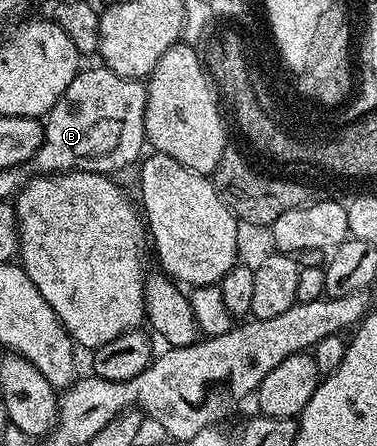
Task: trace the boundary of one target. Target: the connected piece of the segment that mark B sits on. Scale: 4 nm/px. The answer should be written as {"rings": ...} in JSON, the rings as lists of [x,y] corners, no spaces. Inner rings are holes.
{"rings":[[[102,64],[88,70],[87,67],[80,69],[45,116],[43,143],[31,157],[30,169],[33,168],[35,174],[68,174],[71,170],[84,170],[115,176],[126,166],[134,167],[140,161],[147,141],[146,103],[147,88],[140,79],[117,76],[117,72]]]}

